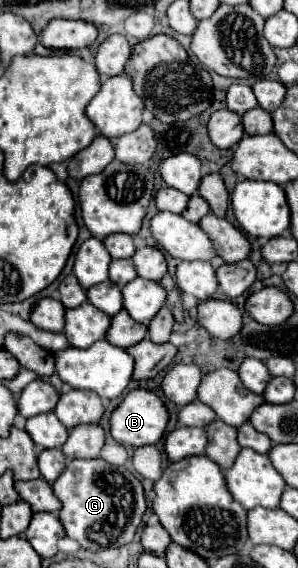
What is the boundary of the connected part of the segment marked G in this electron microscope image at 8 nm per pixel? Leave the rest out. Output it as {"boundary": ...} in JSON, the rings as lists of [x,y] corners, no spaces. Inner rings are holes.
{"boundary":[[[100,458],[70,460],[52,484],[52,490],[62,502],[58,518],[66,530],[66,536],[74,538],[86,550],[124,546],[132,542],[146,510],[140,480],[134,478],[134,474],[124,466],[112,466]]]}

